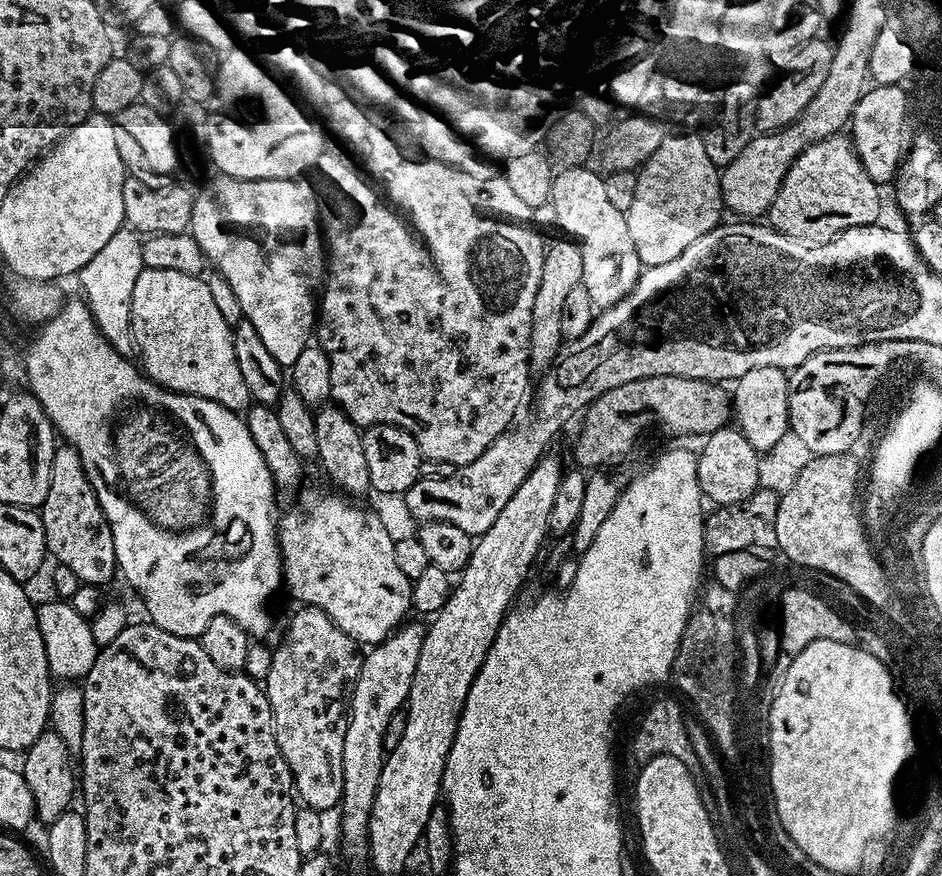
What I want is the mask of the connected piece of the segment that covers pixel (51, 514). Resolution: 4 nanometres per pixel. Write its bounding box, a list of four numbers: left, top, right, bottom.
[38,446,118,586]

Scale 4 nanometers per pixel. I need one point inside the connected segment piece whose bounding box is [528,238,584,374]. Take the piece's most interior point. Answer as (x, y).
(562, 268)

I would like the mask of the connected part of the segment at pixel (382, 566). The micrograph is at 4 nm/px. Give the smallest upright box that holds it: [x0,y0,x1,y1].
[278,492,413,646]

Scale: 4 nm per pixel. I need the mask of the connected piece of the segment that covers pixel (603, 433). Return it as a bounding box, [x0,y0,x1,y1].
[576,376,734,470]

